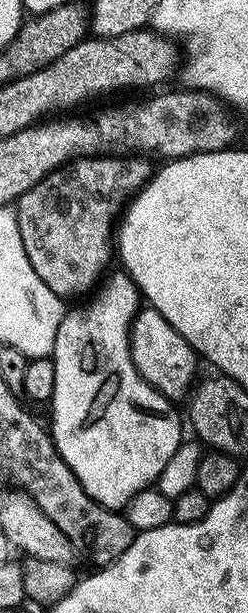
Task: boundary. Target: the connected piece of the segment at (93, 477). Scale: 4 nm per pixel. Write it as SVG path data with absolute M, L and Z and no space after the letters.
M118 269L115 275L113 273L107 274L101 280L96 294L90 301L91 303L87 307L74 307L71 311L69 308L63 314L60 321L60 329L56 329L56 341L54 342L54 354L52 356L54 368L56 369L56 389L52 393L48 404L48 410L50 410L48 430L54 439L54 444L60 453L60 457L64 457L68 469L72 469L72 473L76 473L80 485L84 485L86 492L100 505L111 509L122 509L125 508L127 503L132 501L132 497L136 497L138 493L147 490L151 485L157 484L160 477L160 469L164 469L164 465L168 465L168 461L172 458L172 453L176 453L178 446L184 442L184 435L182 435L182 423L184 427L184 419L178 416L178 411L174 408L177 406L171 400L165 399L155 387L148 385L148 381L144 381L144 377L140 377L140 373L132 361L132 353L130 352L130 327L134 324L134 317L137 315L140 306L140 292L134 280L122 269Z

